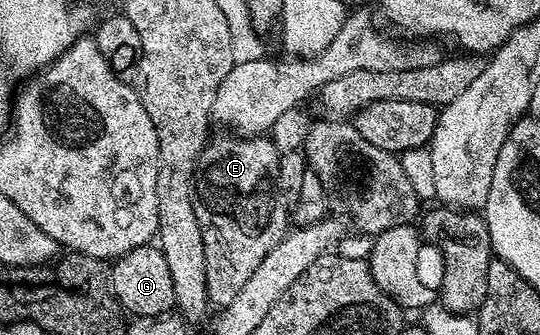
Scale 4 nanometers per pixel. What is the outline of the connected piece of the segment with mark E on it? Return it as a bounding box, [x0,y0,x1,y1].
[194,135,288,307]

